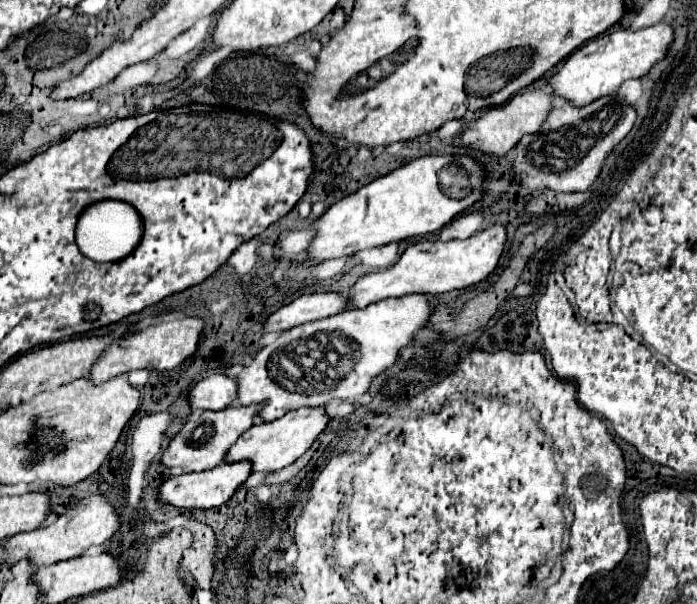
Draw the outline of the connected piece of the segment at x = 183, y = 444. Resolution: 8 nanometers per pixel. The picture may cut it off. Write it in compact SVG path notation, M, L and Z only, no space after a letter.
M227 407L223 411L199 411L199 413L191 413L187 417L187 423L183 423L181 431L169 441L167 449L161 455L161 465L165 465L167 469L175 469L181 467L185 473L193 473L193 471L205 471L211 467L217 467L219 463L223 463L223 453L227 453L229 445L237 441L237 437L247 431L253 423L257 423L257 411L255 407Z

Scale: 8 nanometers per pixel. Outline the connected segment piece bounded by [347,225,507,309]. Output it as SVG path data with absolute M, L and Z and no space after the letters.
M493 225L487 227L469 239L455 239L455 241L419 241L409 245L399 261L383 271L373 271L357 279L357 283L349 289L347 299L349 305L355 309L363 309L369 303L383 301L389 297L403 297L409 293L423 293L423 295L437 295L453 289L465 289L487 279L499 263L499 257L505 247L505 227Z

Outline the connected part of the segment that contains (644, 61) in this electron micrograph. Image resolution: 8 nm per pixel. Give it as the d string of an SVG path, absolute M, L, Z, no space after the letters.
M657 23L639 31L615 31L603 37L587 41L583 47L575 49L563 65L547 79L551 85L551 95L569 101L575 107L583 107L599 97L611 95L627 79L643 77L657 61L667 55L667 47L673 41L673 27Z

